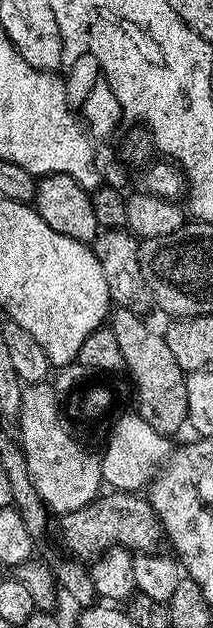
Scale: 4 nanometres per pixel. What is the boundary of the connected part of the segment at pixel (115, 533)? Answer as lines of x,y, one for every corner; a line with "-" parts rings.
110,491
101,494
91,504
81,508
80,511
72,511
63,514
60,518
60,539
63,545
71,552
71,556
82,561
92,561
102,556
113,547
126,548
135,554
152,553
159,548
158,544
164,541
164,532
156,511
150,506
145,496
121,491

